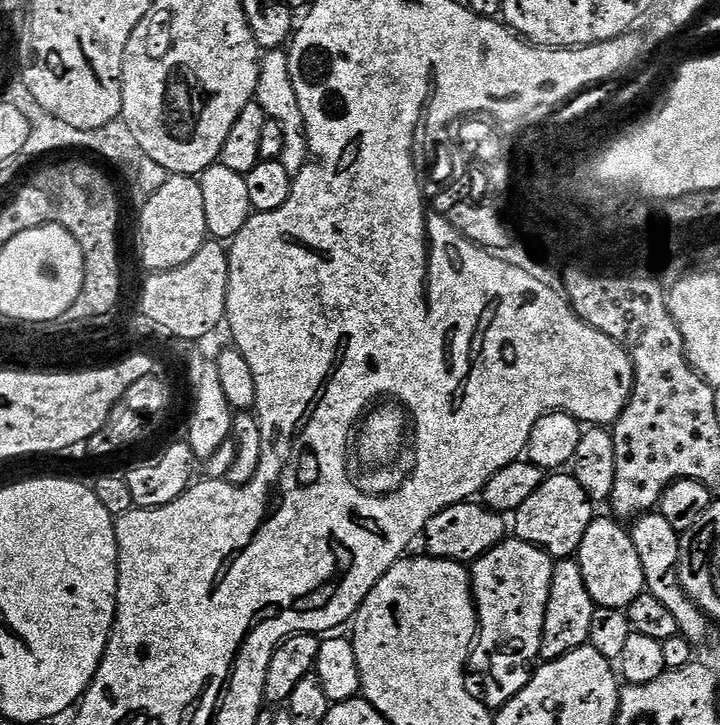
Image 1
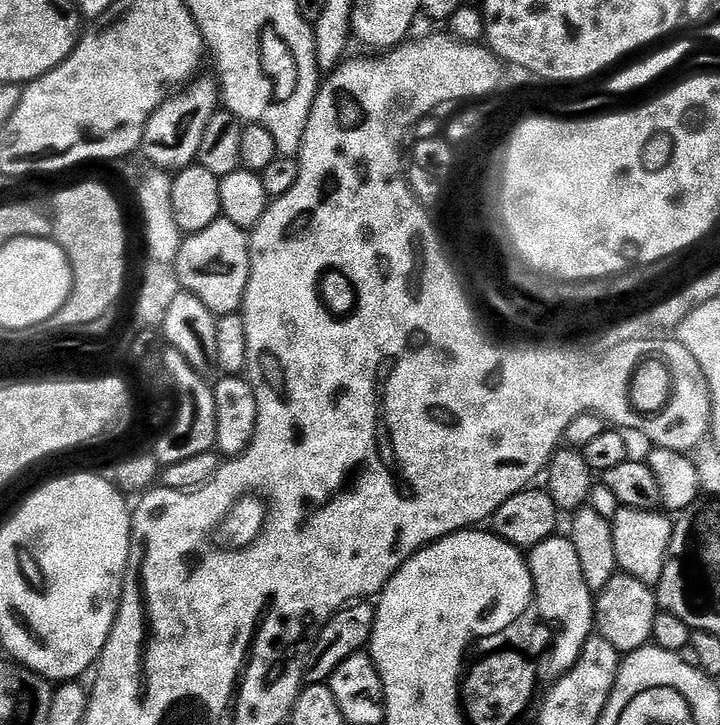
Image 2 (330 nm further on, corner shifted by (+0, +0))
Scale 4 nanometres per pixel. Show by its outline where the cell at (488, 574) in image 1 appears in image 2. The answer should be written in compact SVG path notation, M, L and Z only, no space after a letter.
M557 534L543 540L527 553L526 559L532 579L536 581L540 593L540 608L543 608L544 617L552 624L553 633L558 638L551 667L543 675L544 683L547 683L556 673L565 676L571 670L574 662L578 662L582 654L582 646L586 646L588 637L593 635L594 593L582 574L578 550L574 550L567 535Z

